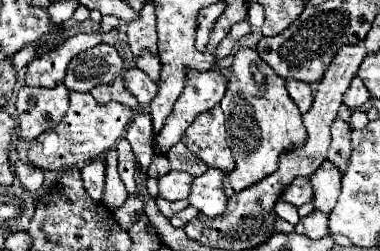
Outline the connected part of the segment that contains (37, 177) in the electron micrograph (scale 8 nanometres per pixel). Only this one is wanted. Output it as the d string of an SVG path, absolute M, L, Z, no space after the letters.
M20 160L16 162L16 176L30 194L38 192L40 186L42 186L42 180L44 180L40 168L36 168L32 164L26 164L26 162L20 162Z

